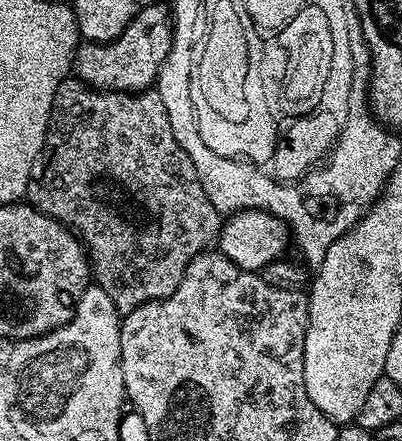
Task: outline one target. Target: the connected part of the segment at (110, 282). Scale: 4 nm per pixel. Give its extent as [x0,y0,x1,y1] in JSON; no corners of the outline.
[26,77,222,313]

